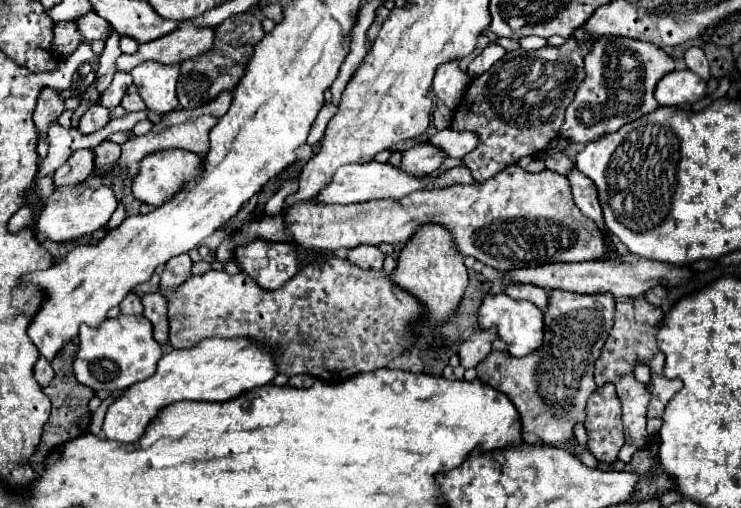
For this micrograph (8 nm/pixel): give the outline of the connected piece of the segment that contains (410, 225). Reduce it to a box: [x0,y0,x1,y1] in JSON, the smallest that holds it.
[235,165,611,271]

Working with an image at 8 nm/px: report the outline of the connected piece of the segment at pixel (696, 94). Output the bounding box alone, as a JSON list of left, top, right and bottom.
[655,69,707,107]

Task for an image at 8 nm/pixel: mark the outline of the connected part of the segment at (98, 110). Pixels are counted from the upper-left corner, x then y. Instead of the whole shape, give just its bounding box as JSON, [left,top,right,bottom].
[77,103,109,135]

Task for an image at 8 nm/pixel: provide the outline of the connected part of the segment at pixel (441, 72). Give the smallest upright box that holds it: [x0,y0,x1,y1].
[433,63,471,109]

